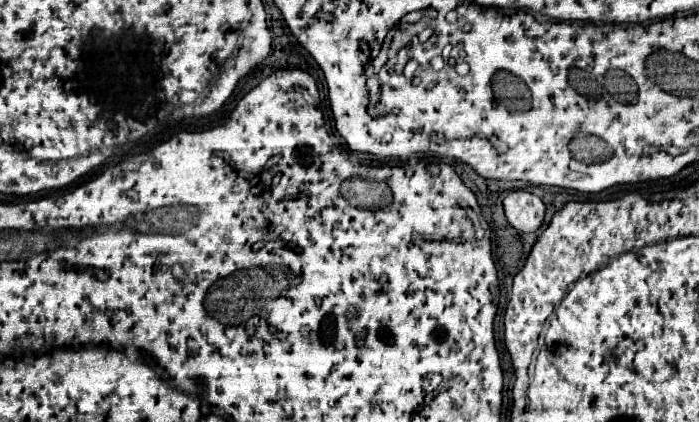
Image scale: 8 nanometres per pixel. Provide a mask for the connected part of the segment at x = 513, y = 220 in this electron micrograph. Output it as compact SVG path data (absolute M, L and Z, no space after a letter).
M523 189L509 191L509 195L503 201L503 209L511 227L515 227L521 233L537 231L545 217L543 201L531 191L523 191Z

